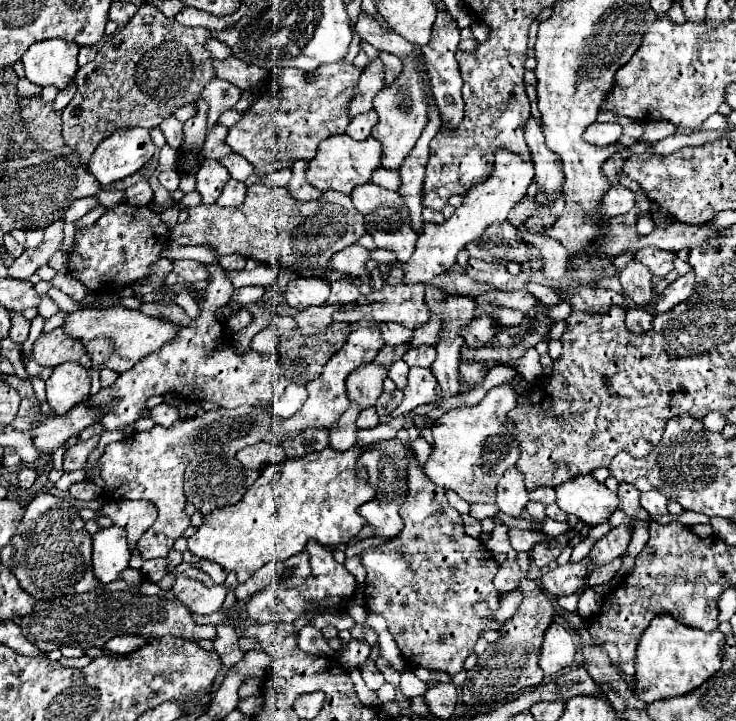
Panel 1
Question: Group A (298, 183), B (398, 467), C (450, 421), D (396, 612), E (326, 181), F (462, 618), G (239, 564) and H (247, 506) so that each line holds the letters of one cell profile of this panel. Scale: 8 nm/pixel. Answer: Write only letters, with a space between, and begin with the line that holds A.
A
B
C
D F
E
G H

